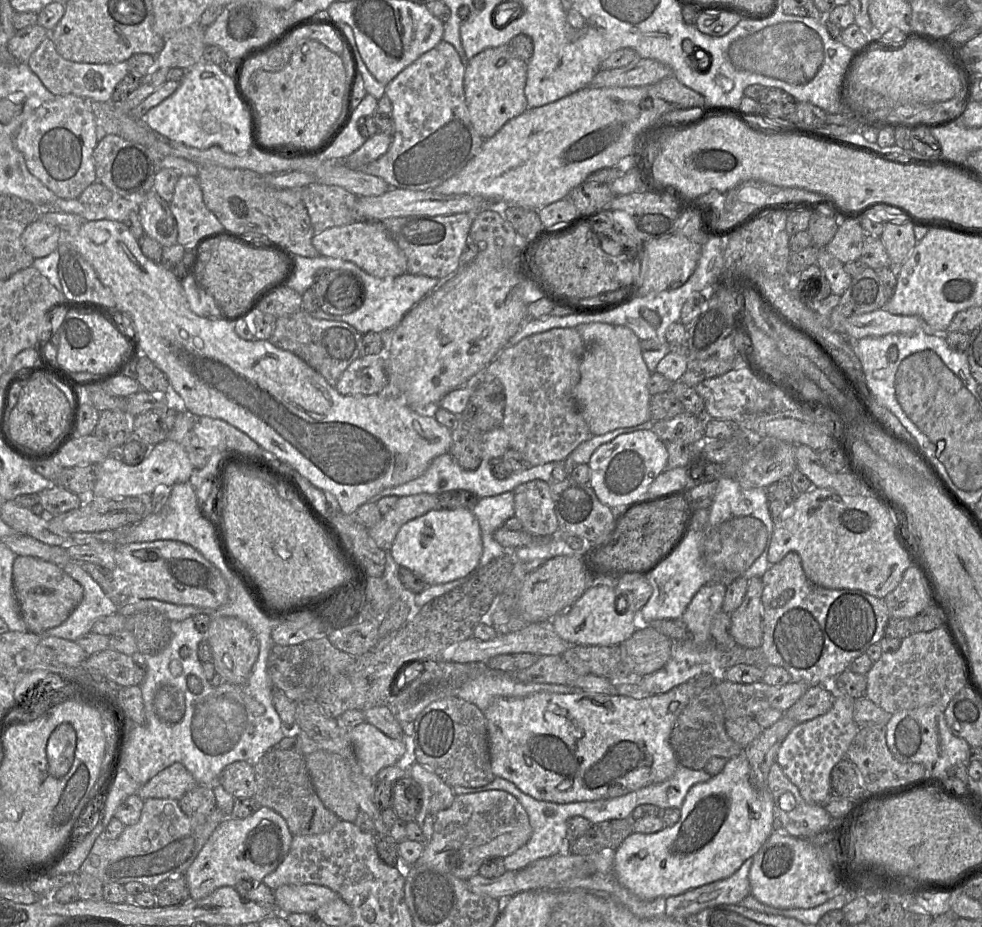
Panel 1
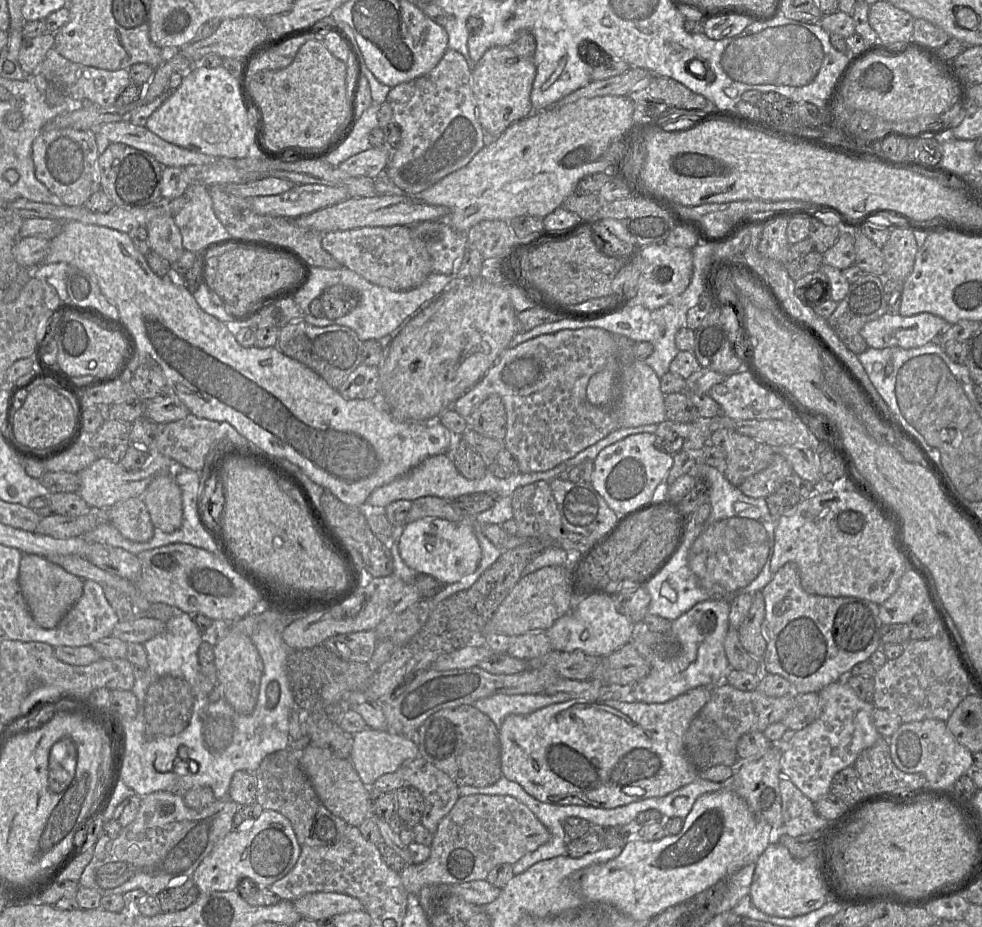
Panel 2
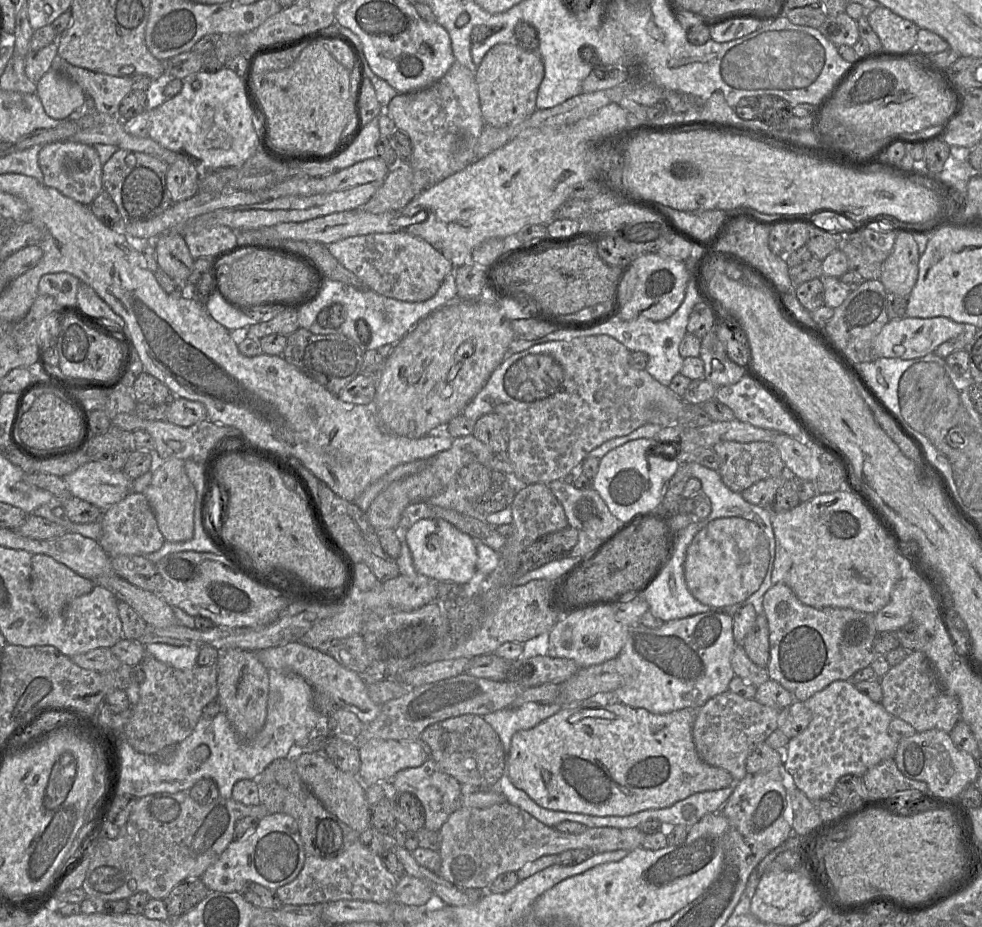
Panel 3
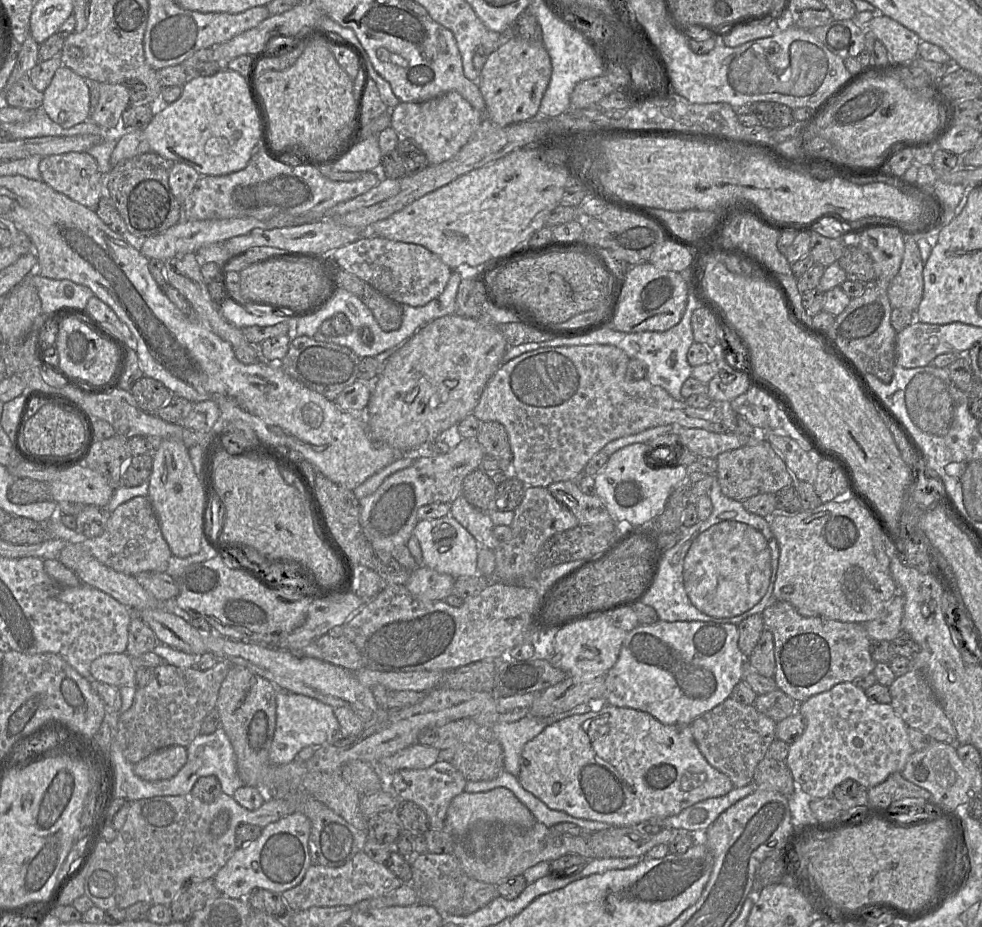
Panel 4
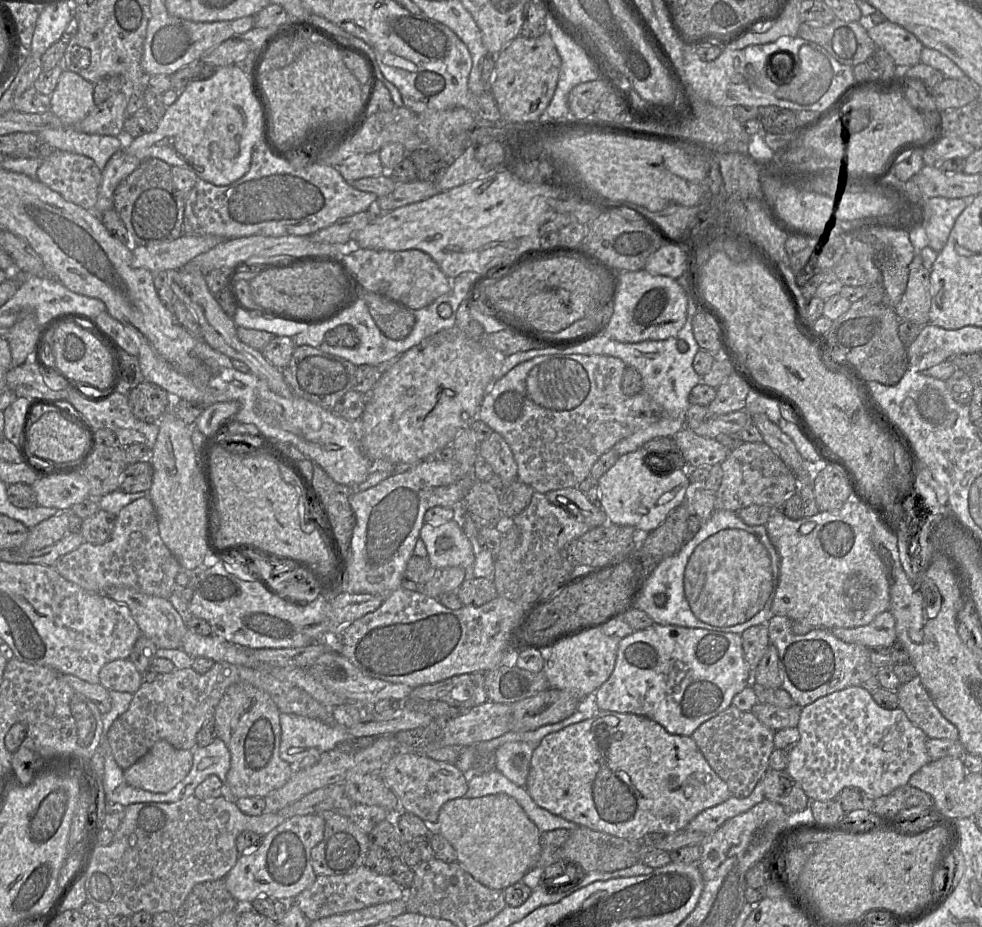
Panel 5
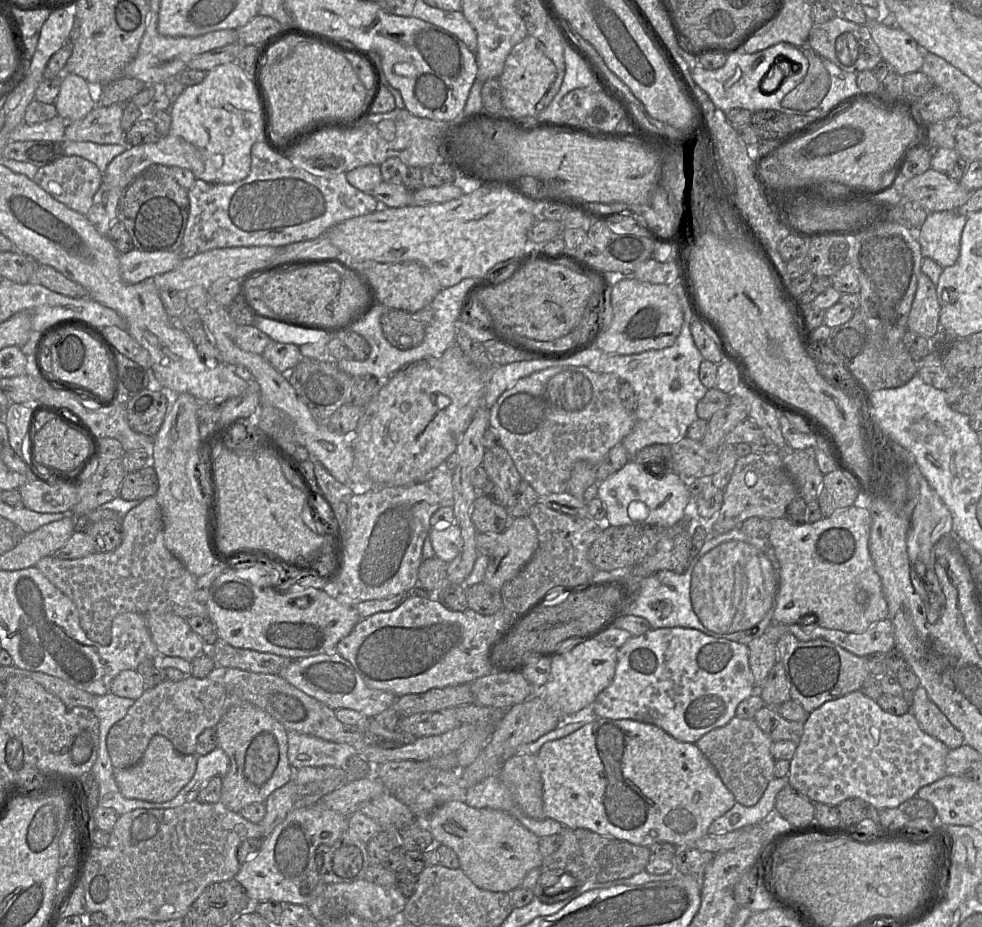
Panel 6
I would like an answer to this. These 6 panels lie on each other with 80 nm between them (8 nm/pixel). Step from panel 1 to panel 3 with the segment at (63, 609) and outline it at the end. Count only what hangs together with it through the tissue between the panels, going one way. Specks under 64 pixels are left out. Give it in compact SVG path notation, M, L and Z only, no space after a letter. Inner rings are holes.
M33 554L31 559L31 593L35 604L40 611L47 617L57 616L66 605L74 598L88 594L94 588L92 580L86 579L78 575L76 572L44 554Z

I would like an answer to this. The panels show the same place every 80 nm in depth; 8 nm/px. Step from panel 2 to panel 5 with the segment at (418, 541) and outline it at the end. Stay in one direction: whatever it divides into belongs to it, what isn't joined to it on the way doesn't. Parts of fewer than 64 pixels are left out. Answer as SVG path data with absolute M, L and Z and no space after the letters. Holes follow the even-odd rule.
M454 519L438 526L425 522L421 528L419 539L425 544L428 553L427 559L433 567L436 569L461 567L466 571L466 577L474 577L472 569L476 558L475 547Z

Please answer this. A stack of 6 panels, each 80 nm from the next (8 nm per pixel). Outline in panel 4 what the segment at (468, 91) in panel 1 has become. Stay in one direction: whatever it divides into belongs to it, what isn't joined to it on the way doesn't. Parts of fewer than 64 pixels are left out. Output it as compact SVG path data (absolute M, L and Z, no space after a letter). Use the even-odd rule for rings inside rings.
M511 36L488 56L479 73L477 85L486 106L485 118L499 126L507 126L535 117L549 84L551 72L551 60L542 43L530 43L517 36Z

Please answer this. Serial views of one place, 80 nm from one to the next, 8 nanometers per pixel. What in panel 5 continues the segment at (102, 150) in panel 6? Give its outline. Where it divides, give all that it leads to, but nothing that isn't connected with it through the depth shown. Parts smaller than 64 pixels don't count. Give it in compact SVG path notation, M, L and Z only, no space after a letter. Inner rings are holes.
M73 127L46 128L36 135L55 151L75 153L92 159L101 172L112 155L123 148L123 142L118 137L86 134Z

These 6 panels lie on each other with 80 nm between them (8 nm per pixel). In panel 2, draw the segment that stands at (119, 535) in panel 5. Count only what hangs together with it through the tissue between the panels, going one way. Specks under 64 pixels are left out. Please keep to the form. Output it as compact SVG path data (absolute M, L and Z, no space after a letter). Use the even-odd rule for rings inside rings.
M142 497L129 498L109 508L109 523L133 542L151 540L154 525Z

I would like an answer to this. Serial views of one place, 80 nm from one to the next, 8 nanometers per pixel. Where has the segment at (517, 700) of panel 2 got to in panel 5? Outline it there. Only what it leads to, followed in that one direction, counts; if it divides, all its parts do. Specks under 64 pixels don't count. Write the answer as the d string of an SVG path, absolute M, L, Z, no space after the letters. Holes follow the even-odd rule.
M507 741L496 749L495 769L516 785L525 786L530 760L536 744L526 741Z

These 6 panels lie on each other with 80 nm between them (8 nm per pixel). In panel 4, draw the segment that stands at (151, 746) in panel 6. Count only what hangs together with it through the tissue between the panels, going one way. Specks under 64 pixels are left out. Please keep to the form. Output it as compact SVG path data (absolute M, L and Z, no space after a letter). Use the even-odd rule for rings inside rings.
M174 745L162 748L133 765L135 774L147 781L175 776L187 762L187 749Z

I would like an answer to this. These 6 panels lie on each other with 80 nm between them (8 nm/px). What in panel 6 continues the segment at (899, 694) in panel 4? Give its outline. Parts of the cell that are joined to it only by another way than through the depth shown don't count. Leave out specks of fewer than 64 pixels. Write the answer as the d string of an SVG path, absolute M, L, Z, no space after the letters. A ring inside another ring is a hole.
M922 686L906 694L909 695L910 712L925 733L943 742L948 749L955 749L964 744L963 734L931 701Z

